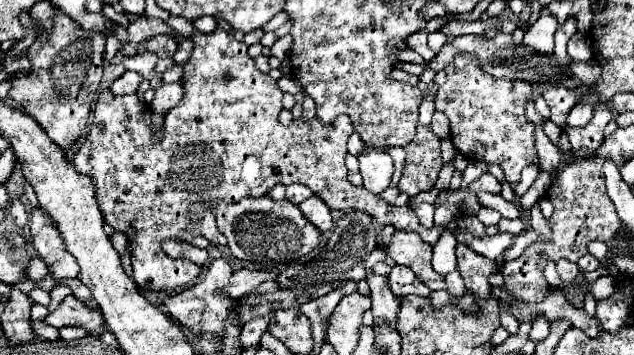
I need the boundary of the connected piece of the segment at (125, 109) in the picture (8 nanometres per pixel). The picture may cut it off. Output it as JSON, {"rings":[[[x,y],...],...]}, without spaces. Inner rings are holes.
{"rings":[[[217,28],[211,34],[195,32],[193,36],[195,48],[191,58],[181,66],[183,76],[183,98],[179,106],[175,106],[163,122],[163,142],[151,146],[149,144],[149,124],[151,124],[151,110],[139,102],[137,94],[131,96],[113,96],[109,90],[103,90],[95,104],[95,118],[91,124],[89,134],[79,142],[79,148],[73,154],[73,166],[93,176],[99,202],[103,206],[103,216],[109,226],[117,232],[123,232],[129,242],[131,250],[131,264],[133,264],[133,280],[145,292],[165,292],[173,294],[175,290],[185,290],[199,280],[203,266],[189,262],[189,258],[169,258],[163,250],[163,242],[173,238],[181,242],[181,232],[191,230],[191,234],[205,236],[213,246],[225,246],[225,236],[211,224],[211,218],[203,218],[197,226],[191,226],[185,220],[185,210],[189,204],[199,200],[225,200],[225,202],[239,202],[247,196],[265,196],[277,184],[291,184],[299,182],[309,186],[331,210],[351,212],[361,210],[373,216],[375,222],[381,226],[395,226],[403,232],[417,232],[425,242],[435,244],[443,232],[443,228],[423,228],[415,216],[415,212],[407,206],[395,208],[385,202],[381,196],[367,194],[365,188],[355,188],[347,180],[345,156],[347,156],[347,140],[353,132],[349,116],[337,116],[331,124],[313,118],[311,122],[297,118],[291,126],[283,126],[279,122],[281,112],[281,90],[277,80],[269,74],[263,74],[255,68],[255,60],[247,54],[247,46],[225,30]]]}

